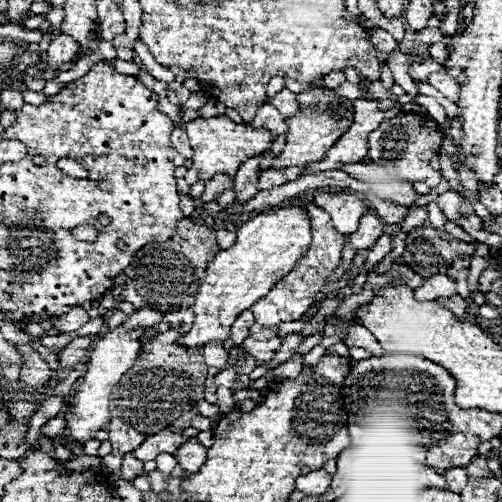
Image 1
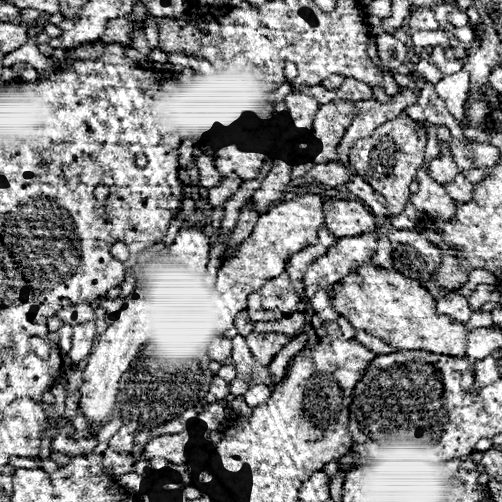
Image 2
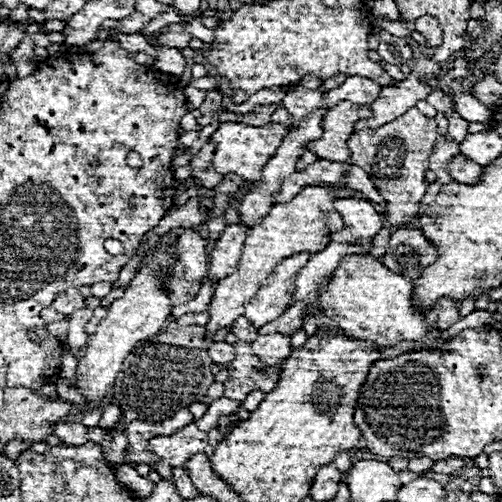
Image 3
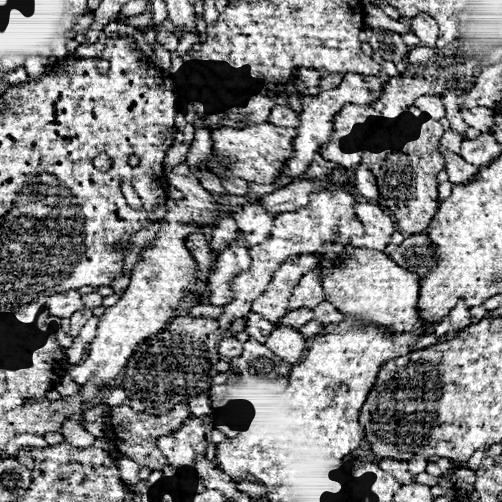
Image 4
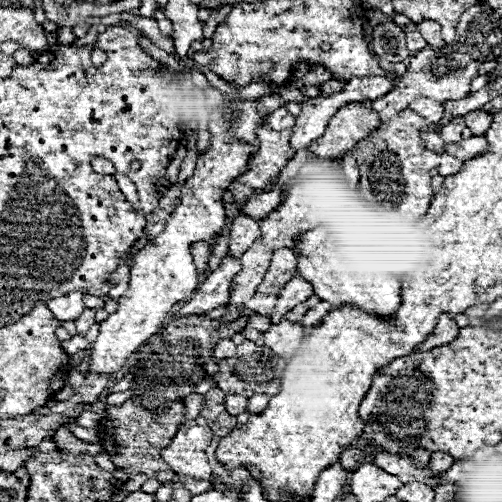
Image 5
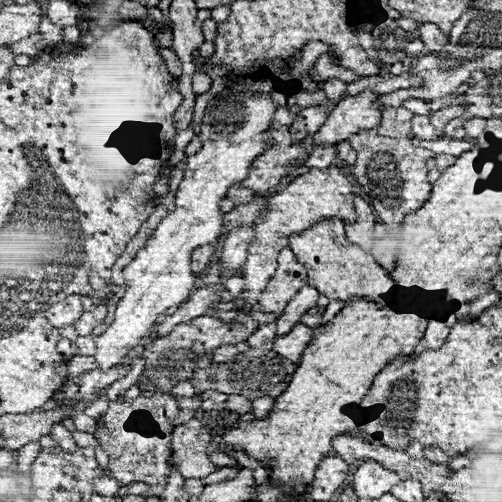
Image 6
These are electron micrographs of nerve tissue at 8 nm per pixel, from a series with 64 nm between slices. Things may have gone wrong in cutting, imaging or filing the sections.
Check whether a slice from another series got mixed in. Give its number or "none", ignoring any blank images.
none

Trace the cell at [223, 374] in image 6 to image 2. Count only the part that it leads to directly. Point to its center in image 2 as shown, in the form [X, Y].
[250, 371]

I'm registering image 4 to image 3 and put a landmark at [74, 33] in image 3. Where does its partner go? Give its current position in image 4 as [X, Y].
[83, 41]

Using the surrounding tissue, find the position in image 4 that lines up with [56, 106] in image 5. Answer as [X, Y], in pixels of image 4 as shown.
[65, 111]

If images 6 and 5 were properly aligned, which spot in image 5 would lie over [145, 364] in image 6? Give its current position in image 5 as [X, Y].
[148, 360]

